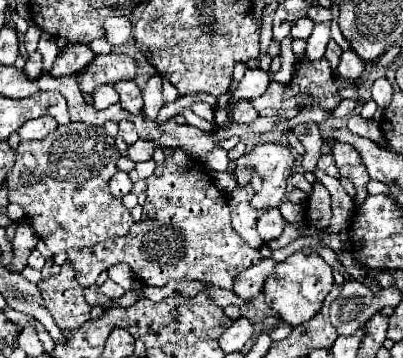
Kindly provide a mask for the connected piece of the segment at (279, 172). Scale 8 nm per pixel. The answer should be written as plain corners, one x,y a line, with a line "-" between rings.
262,143
238,161
242,161
242,169
256,169
262,177
262,189
252,197
250,205
258,211
278,207
286,193
286,181
292,175
294,157
290,149
280,143

